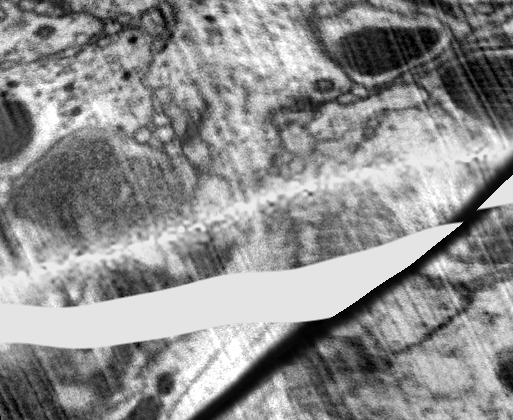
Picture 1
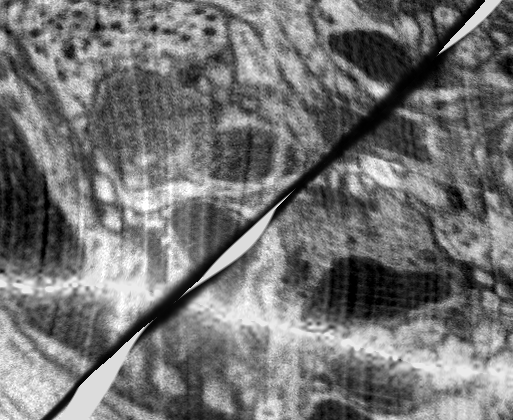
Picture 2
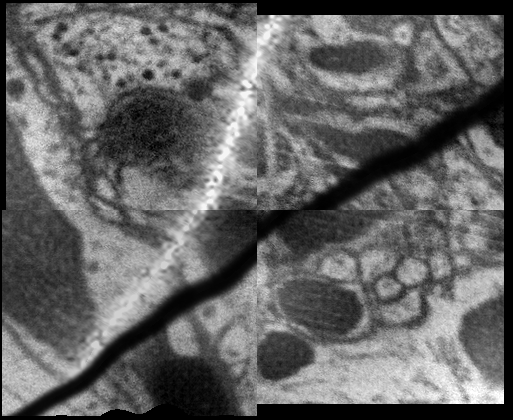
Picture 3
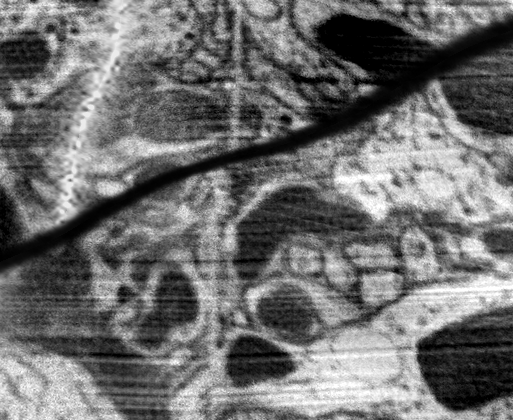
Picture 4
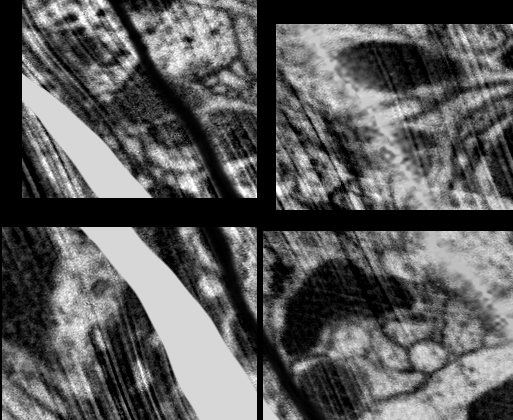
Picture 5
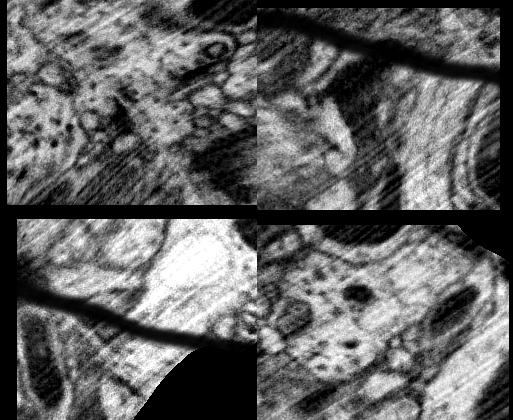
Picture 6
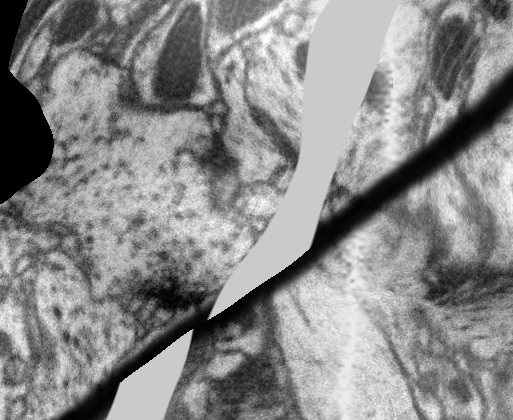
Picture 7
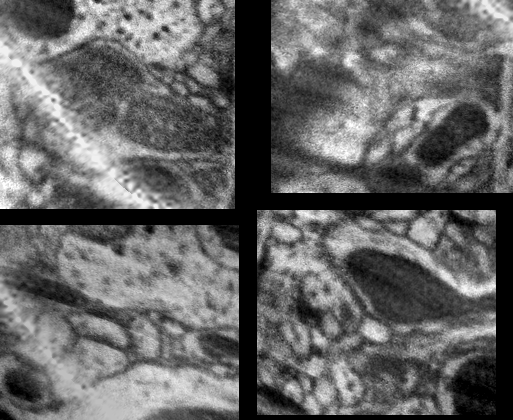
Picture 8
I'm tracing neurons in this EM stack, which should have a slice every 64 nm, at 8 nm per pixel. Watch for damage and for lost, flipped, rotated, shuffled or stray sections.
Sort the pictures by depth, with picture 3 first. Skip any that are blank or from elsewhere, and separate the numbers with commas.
3, 2, 5, 4, 8, 6, 1, 7

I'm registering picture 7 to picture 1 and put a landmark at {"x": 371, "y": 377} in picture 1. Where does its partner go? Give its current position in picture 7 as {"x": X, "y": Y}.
{"x": 484, "y": 238}

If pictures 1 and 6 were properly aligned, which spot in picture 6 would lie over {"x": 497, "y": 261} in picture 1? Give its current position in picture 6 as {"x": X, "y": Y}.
{"x": 432, "y": 349}

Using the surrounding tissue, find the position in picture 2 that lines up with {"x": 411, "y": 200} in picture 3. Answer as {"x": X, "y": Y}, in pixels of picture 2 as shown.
{"x": 463, "y": 259}

